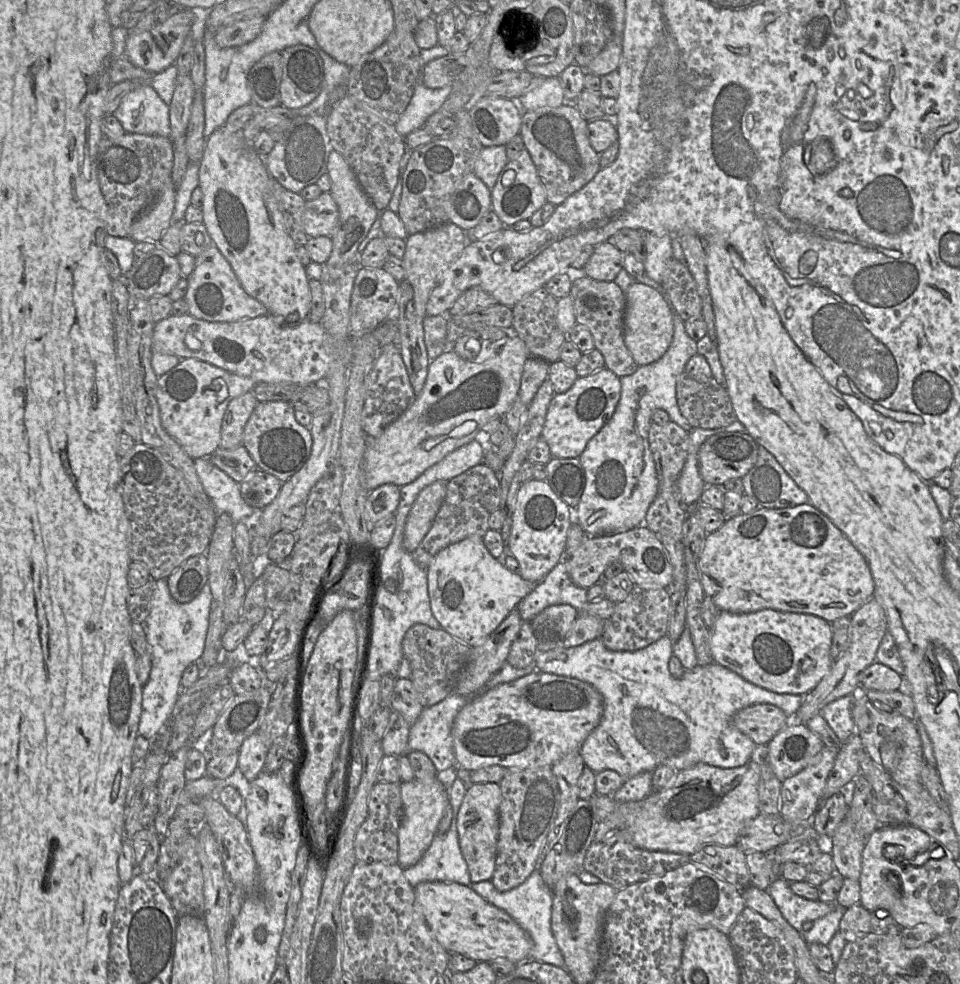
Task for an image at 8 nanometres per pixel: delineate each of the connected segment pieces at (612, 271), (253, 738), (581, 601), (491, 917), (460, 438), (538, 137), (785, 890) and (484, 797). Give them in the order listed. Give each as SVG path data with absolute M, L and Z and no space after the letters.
M606 241L594 247L592 255L580 273L598 281L615 281L622 269L623 253Z
M255 732L242 743L238 754L238 768L251 782L264 770L266 755L270 745L266 745L258 732Z
M559 561L518 603L516 609L523 621L530 622L551 605L568 604L580 613L587 602L587 589L576 586L569 577L567 561Z
M424 881L414 887L414 893L432 934L449 953L460 953L476 962L504 958L520 964L530 959L532 942L525 930L470 887L456 882Z
M516 335L509 338L495 356L481 363L465 360L452 349L431 360L424 387L415 401L379 437L368 440L364 461L367 489L387 483L402 487L414 481L449 453L475 439L489 420L504 416L519 396L524 364L529 357L524 341Z
M574 104L523 112L520 135L545 189L546 200L554 206L583 188L601 169L600 154L589 141L588 121Z
M779 877L771 882L766 890L787 922L802 936L802 924L814 921L831 912L834 903L819 900L807 900L795 895L789 887L789 882Z
M493 782L472 784L462 800L457 816L457 831L460 849L473 882L492 878L496 861L500 803L501 788L498 783Z

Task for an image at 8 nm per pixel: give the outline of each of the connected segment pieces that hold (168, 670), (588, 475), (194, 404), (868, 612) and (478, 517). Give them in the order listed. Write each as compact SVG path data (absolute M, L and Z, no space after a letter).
M167 578L155 582L150 612L144 622L145 634L151 651L152 666L147 683L142 691L142 711L138 723L138 734L150 740L166 725L183 689L184 670L200 660L209 627L212 593L208 583L188 603L178 603L170 594Z
M673 311L672 314L674 333L669 348L656 362L638 366L633 374L620 378L620 400L611 419L589 440L578 458L585 472L585 488L577 507L571 508L572 523L579 524L587 536L622 533L644 524L647 510L658 492L656 468L648 440L655 410L666 411L671 422L689 432L688 456L678 480L679 501L685 505L700 503L700 496L707 486L698 466L698 452L703 442L720 432L747 432L738 420L721 428L693 428L681 415L676 382L688 360L696 354L702 355L711 368L712 377L721 385L724 385L724 372L716 341L705 335L695 342L686 334L685 322Z
M196 358L181 359L178 365L158 377L156 399L161 423L192 458L208 458L220 447L223 416L229 402L257 384L252 378L230 373Z
M873 597L850 616L850 636L847 648L836 661L833 661L828 674L813 690L804 695L802 705L792 720L806 724L814 716L821 714L821 710L832 701L850 695L859 686L858 675L876 661L877 649L887 631L884 609Z
M484 462L447 481L445 498L431 528L412 553L415 562L427 570L435 556L447 546L471 536L483 537L490 529L489 517L496 509L499 509L500 502L499 473L496 473Z

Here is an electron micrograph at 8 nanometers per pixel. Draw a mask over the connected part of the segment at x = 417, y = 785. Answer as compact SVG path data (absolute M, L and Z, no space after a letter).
M417 779L401 781L400 790L403 815L398 829L398 863L405 868L416 864L429 848L450 802L448 790L437 779L432 782L421 782Z

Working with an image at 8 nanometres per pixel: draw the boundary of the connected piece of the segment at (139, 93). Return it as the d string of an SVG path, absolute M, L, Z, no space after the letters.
M137 84L121 100L114 115L126 132L171 137L169 104L167 105L150 84Z

